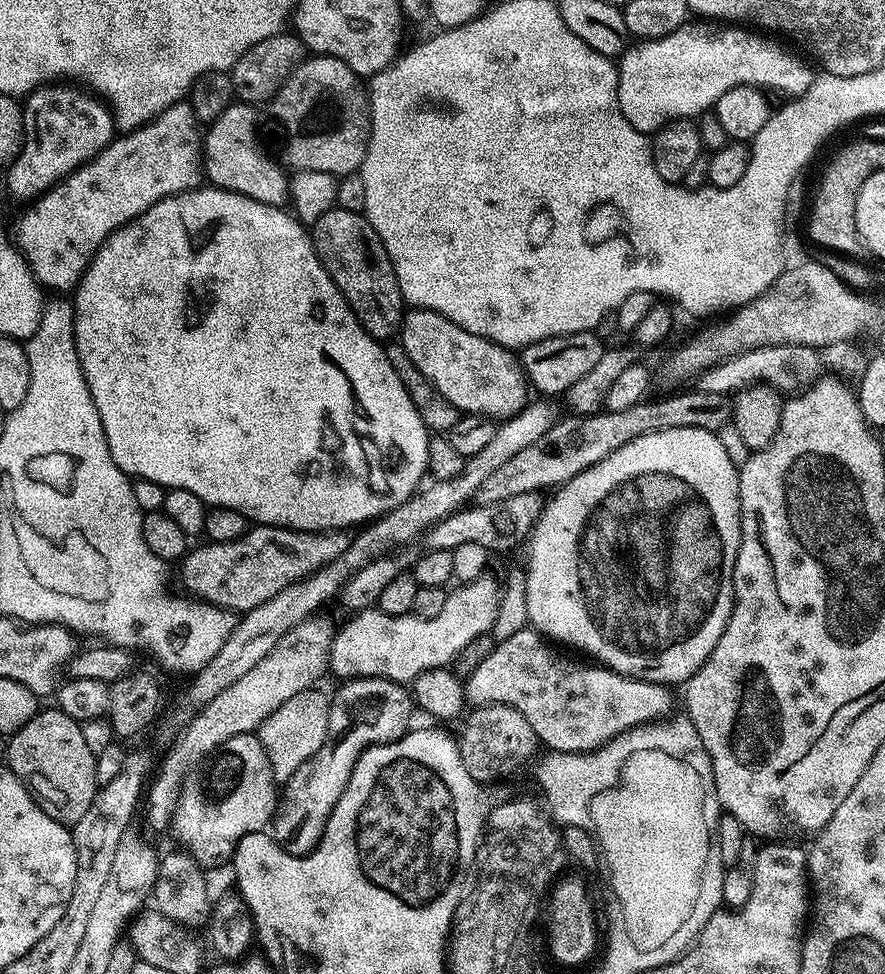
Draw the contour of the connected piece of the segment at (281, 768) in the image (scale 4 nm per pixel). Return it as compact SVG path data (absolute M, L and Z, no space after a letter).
M319 687L308 688L302 694L294 694L290 702L278 706L270 718L260 723L258 735L266 754L270 758L272 773L277 782L287 782L304 762L328 741L329 693L319 692Z

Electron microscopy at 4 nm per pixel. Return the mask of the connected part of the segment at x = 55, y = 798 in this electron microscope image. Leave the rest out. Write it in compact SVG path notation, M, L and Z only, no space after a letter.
M55 706L41 707L39 712L22 726L22 730L11 733L8 740L7 767L19 780L28 785L29 792L36 797L40 809L60 824L71 826L86 814L90 802L94 802L97 790L97 753L86 746L86 737L80 729L81 721L70 718Z

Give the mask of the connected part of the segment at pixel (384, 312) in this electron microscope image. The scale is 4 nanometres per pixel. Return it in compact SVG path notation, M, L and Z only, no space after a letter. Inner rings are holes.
M337 206L326 210L318 222L310 225L310 235L321 266L330 274L338 290L342 290L358 322L375 340L391 341L399 333L400 324L404 321L406 301L400 293L394 266L374 226L370 226L361 213Z

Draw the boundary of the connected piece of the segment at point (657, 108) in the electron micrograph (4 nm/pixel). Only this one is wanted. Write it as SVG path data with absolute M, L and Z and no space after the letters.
M689 22L666 38L637 43L618 60L620 86L616 93L620 98L620 109L640 132L652 134L671 121L696 118L702 112L715 109L718 98L735 88L781 92L784 98L801 96L812 84L814 72L808 69L809 61L803 55L795 56L779 42L771 35L732 22Z

